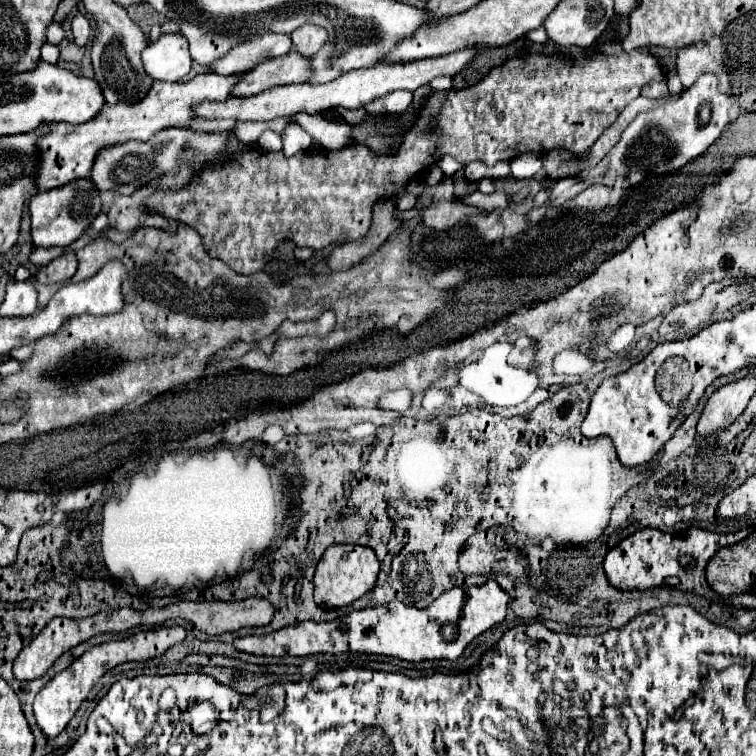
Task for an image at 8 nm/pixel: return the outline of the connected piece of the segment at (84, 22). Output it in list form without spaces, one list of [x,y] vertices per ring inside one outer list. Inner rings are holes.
[[[78,12],[72,20],[72,34],[74,34],[74,42],[84,48],[92,36],[94,36],[94,20],[90,20],[88,16],[84,16],[82,12]]]

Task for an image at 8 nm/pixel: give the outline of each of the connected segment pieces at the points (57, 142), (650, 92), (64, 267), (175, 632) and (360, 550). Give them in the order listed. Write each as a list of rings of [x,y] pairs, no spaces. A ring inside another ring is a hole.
[[[200,72],[188,82],[154,82],[152,90],[148,92],[148,96],[140,104],[134,104],[134,106],[126,106],[126,104],[108,106],[106,104],[102,108],[102,112],[90,122],[84,122],[84,124],[68,124],[68,122],[52,124],[50,134],[38,142],[38,148],[40,148],[40,170],[38,170],[38,180],[36,180],[38,188],[40,190],[52,190],[56,186],[68,184],[70,180],[88,178],[88,172],[92,170],[92,160],[96,160],[96,152],[100,152],[100,148],[108,148],[108,144],[120,144],[124,140],[150,140],[152,136],[156,136],[156,132],[166,130],[170,126],[174,126],[174,128],[190,126],[190,122],[198,118],[194,112],[196,104],[234,98],[232,88],[236,86],[236,80],[240,80],[240,78],[242,76],[216,76],[216,72]]]
[[[665,80],[660,81],[651,81],[648,84],[646,84],[642,91],[641,96],[647,97],[647,98],[660,98],[663,96],[667,96],[669,94],[668,86]]]
[[[70,252],[70,254],[64,254],[64,256],[56,258],[56,260],[52,260],[52,262],[44,268],[44,276],[48,276],[50,282],[64,282],[64,280],[68,280],[68,278],[74,276],[76,268],[78,268],[78,260],[76,260],[76,256]]]
[[[172,626],[172,628],[158,628],[158,630],[148,630],[148,632],[138,632],[130,638],[124,640],[110,640],[98,646],[92,646],[88,652],[84,652],[80,658],[76,658],[66,670],[58,672],[36,696],[34,700],[34,716],[40,726],[40,730],[48,738],[56,738],[72,720],[80,704],[86,700],[88,692],[92,690],[94,682],[98,682],[110,668],[132,662],[132,660],[150,660],[156,656],[162,656],[168,648],[174,644],[180,644],[186,638],[186,630],[182,626]]]
[[[336,544],[324,552],[314,574],[314,600],[320,608],[342,608],[362,598],[376,586],[380,562],[372,548],[356,544]]]

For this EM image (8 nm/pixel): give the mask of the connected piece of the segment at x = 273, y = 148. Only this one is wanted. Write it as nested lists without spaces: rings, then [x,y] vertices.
[[[266,130],[262,132],[262,136],[258,138],[256,142],[260,146],[262,152],[280,152],[282,150],[282,140],[280,140],[280,134],[272,132],[272,130]]]

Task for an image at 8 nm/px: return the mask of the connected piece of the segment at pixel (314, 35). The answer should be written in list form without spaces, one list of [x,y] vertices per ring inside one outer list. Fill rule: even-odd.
[[[306,24],[292,32],[294,48],[304,56],[314,56],[324,44],[328,44],[328,32],[320,26]]]

